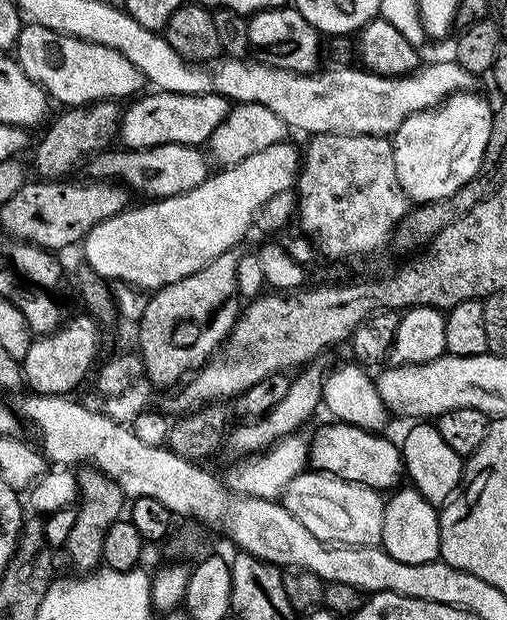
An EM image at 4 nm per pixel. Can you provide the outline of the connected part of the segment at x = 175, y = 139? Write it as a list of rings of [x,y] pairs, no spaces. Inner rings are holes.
[[[142,93],[124,107],[119,127],[119,142],[122,147],[131,150],[146,150],[159,144],[200,147],[208,143],[215,128],[223,124],[231,109],[229,99],[218,94],[149,93],[153,94]]]

